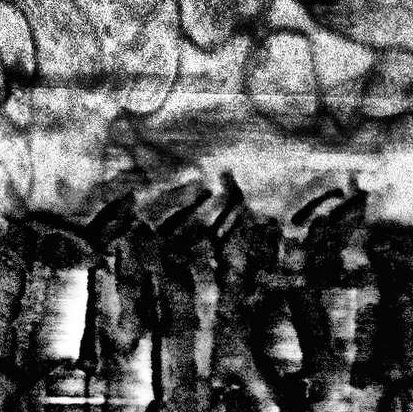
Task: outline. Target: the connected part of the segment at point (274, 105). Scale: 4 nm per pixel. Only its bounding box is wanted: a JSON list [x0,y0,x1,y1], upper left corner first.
[245,32,323,130]

